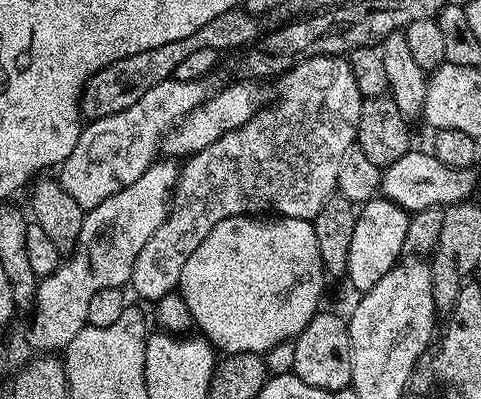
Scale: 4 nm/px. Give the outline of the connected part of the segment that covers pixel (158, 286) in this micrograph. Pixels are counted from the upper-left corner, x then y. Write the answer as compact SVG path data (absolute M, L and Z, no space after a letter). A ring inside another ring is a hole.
M341 55L337 56L311 56L303 59L301 62L295 63L295 67L290 72L290 78L286 84L286 105L278 108L275 112L271 110L263 110L254 116L249 123L240 126L236 130L232 130L228 134L224 134L224 138L220 138L216 142L212 142L212 146L208 146L204 150L195 152L185 161L184 167L180 172L180 183L176 189L176 205L171 209L170 215L167 216L164 223L144 244L139 256L135 260L134 269L131 272L129 283L134 284L134 288L146 300L157 302L164 298L169 292L175 291L182 283L182 271L184 270L184 262L188 262L188 258L192 258L192 252L206 238L208 234L212 234L212 230L220 222L224 222L233 216L253 216L259 214L273 214L275 217L296 218L297 220L313 221L316 214L320 214L320 210L324 206L324 202L335 193L338 186L338 175L340 174L340 162L344 159L344 154L348 149L355 147L356 137L358 135L358 123L360 122L360 106L363 102L362 92L358 88L358 78L349 63Z

